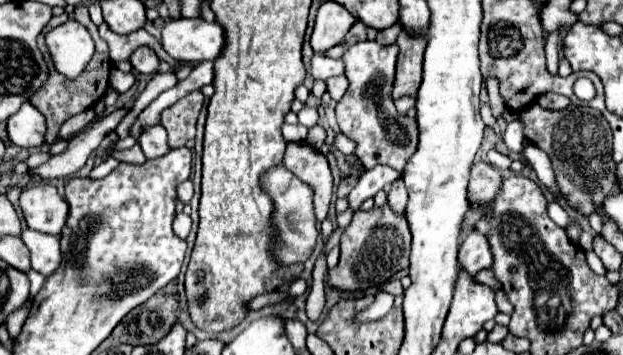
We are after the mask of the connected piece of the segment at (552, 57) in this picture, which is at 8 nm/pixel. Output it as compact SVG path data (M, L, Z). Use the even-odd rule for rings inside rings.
M554 30L546 42L546 62L552 74L558 72L558 54L560 54L560 30Z

